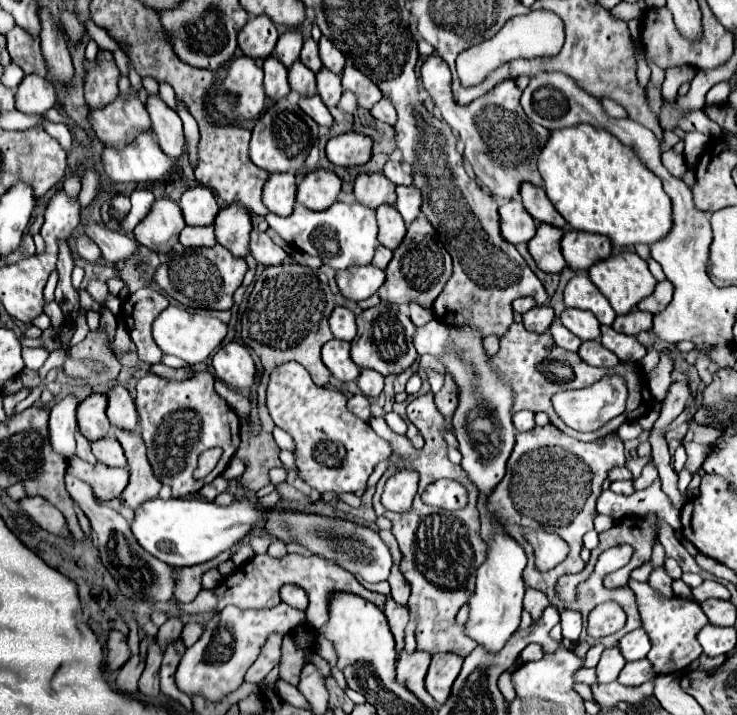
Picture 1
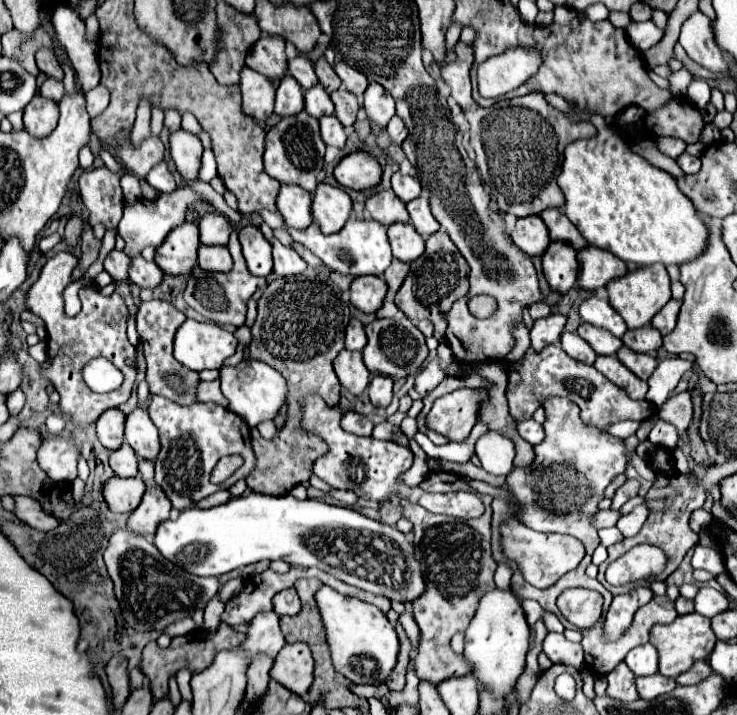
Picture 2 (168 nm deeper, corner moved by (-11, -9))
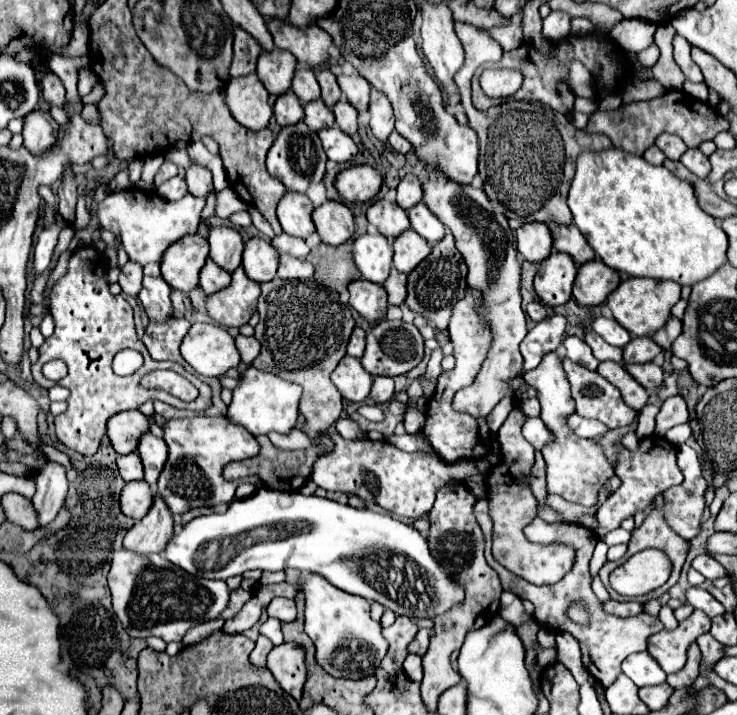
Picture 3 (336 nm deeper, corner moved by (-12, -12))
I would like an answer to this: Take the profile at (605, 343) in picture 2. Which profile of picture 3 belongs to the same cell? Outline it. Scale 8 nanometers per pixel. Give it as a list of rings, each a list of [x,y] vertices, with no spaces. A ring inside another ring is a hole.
[[[588,332],[584,340],[586,340],[586,344],[592,348],[592,354],[594,354],[600,362],[604,362],[604,360],[622,362],[622,350],[604,344],[604,340],[600,340],[600,336],[596,336],[596,332]]]

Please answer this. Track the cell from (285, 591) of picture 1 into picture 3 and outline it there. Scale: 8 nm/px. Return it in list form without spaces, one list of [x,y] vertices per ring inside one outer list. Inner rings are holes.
[[[274,598],[266,610],[270,618],[278,618],[282,622],[292,622],[296,618],[296,604],[288,598]]]

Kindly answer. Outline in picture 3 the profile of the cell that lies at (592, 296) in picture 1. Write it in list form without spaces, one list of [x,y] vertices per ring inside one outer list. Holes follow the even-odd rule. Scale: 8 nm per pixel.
[[[596,316],[594,322],[592,322],[592,330],[596,334],[600,334],[608,344],[612,346],[618,346],[618,348],[624,348],[630,340],[632,340],[632,334],[622,328],[614,318],[610,316]]]

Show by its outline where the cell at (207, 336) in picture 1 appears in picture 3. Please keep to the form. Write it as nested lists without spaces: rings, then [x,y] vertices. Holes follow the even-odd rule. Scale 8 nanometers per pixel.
[[[192,324],[180,352],[202,376],[222,376],[240,364],[234,338],[226,328],[216,324]]]

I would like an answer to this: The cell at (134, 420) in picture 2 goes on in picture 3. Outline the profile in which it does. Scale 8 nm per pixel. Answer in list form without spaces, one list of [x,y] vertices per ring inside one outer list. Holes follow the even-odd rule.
[[[146,432],[140,440],[138,454],[140,454],[142,464],[144,464],[144,480],[154,490],[158,476],[166,464],[166,458],[168,458],[168,446],[162,438],[156,438],[152,432]]]

